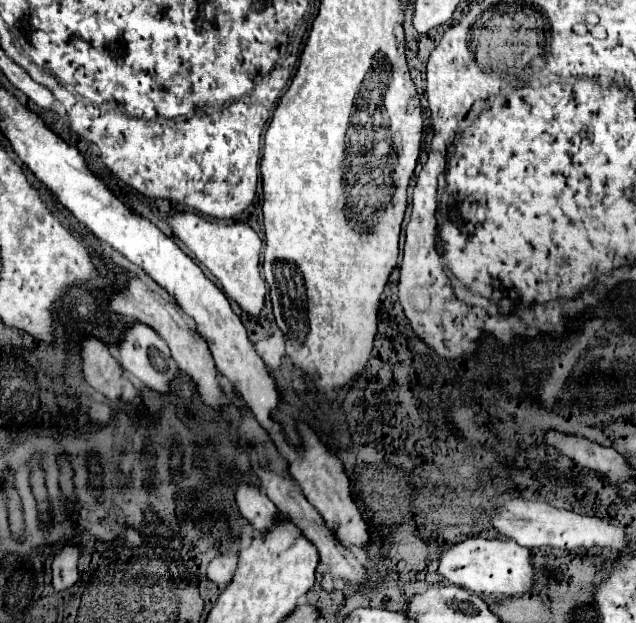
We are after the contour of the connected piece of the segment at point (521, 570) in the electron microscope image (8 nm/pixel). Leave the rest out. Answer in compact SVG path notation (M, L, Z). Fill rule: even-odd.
M468 538L460 544L454 544L448 552L442 554L438 572L448 578L452 584L462 586L476 594L526 594L534 588L534 564L532 550L516 544L514 540L482 540Z

